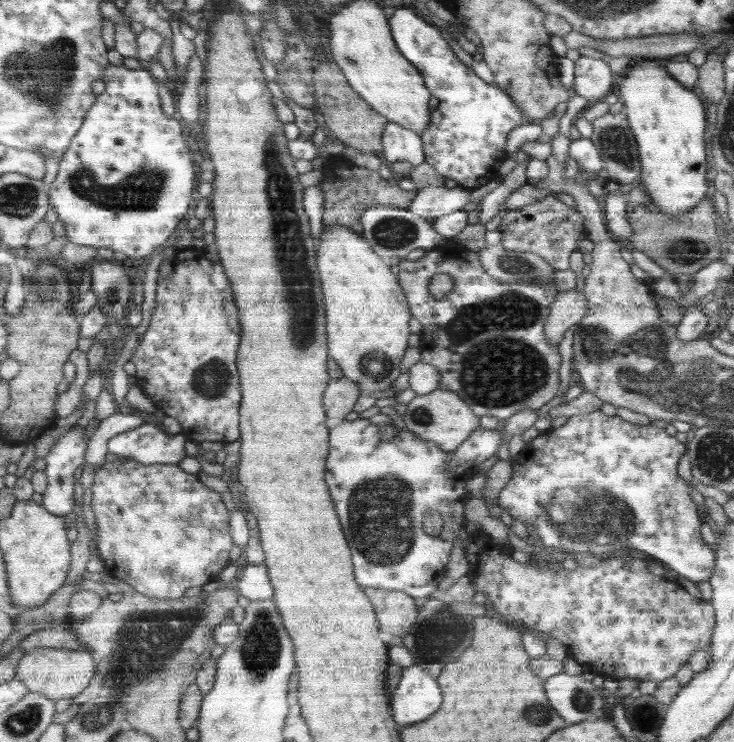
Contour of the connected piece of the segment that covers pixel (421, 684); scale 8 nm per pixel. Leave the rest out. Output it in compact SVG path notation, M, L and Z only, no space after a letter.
M422 665L404 667L401 678L393 692L392 716L396 724L408 726L432 716L442 702L442 692L436 678Z

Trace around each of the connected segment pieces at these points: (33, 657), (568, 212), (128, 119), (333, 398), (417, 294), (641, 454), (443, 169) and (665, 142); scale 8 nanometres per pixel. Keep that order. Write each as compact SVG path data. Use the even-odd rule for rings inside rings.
M40 648L24 654L24 659L18 667L17 678L22 680L29 692L44 694L50 700L73 698L88 686L94 674L94 660L88 650L58 650L58 648Z
M546 196L538 202L508 212L503 216L497 231L502 234L501 244L505 250L537 254L557 270L569 268L570 254L577 251L578 241L586 238L584 219L577 208L566 206L554 196Z
M124 65L107 66L102 80L105 90L99 94L96 108L88 112L84 128L79 128L80 136L71 140L72 148L67 148L61 156L56 180L48 185L49 205L64 222L68 242L95 249L112 249L114 253L124 253L127 258L144 258L170 238L188 212L196 178L192 168L194 162L184 144L180 122L164 116L160 110L158 86L147 70L128 70Z
M342 377L333 379L323 395L323 404L327 408L328 426L334 428L344 421L344 416L355 409L361 388L356 381Z
M451 244L432 249L416 261L410 261L404 258L403 261L400 261L398 270L400 284L403 286L404 292L407 294L407 300L408 304L411 305L412 314L414 314L415 318L418 319L423 326L422 337L424 341L420 345L421 361L436 367L436 370L441 374L439 384L440 389L459 393L460 397L471 405L476 416L494 416L494 418L498 418L501 423L512 415L515 415L518 411L542 408L544 404L548 404L548 402L556 396L556 392L558 392L558 388L560 388L560 378L558 378L560 356L558 356L558 346L548 342L544 334L544 322L546 322L551 310L551 305L555 302L555 296L558 294L554 284L553 286L538 286L537 284L508 284L507 282L496 280L495 277L484 270L477 252L470 252L470 250L464 248L457 248ZM436 274L450 274L455 281L454 288L441 300L434 299L428 291L430 280L432 276L436 276Z
M600 409L591 413L574 415L568 417L567 422L561 427L552 428L547 433L539 434L520 454L512 458L512 476L506 486L500 491L497 503L503 509L508 510L508 514L512 516L513 520L520 520L526 527L536 531L544 547L564 548L566 558L574 558L576 552L582 552L582 554L584 552L596 552L596 556L618 556L616 552L624 552L624 550L626 552L640 552L640 554L652 556L654 560L660 560L661 563L666 563L672 570L678 572L680 576L684 576L684 578L688 578L694 583L707 581L715 571L714 560L716 558L712 554L712 548L700 536L700 518L698 518L696 504L690 498L690 486L676 472L676 466L678 466L678 462L680 462L684 452L686 452L684 443L678 442L676 437L668 435L664 429L658 428L651 423L642 426L631 424L618 415L609 416L604 414Z
M409 8L396 9L390 17L390 25L399 51L419 69L434 102L431 123L428 123L427 130L424 130L421 134L423 151L426 153L425 163L434 168L438 174L444 176L450 184L466 189L480 188L496 180L498 178L498 168L501 167L504 152L506 152L506 138L516 126L522 126L522 124L529 122L527 116L513 101L508 92L495 83L486 84L466 64L462 64L456 58L456 54L452 52L450 44L442 38L438 27L434 28L434 26L426 24Z
M638 59L624 74L619 90L619 100L624 104L624 113L639 148L640 178L644 192L648 194L652 204L666 216L680 216L694 210L696 204L706 198L708 190L704 148L706 112L700 98L694 92L686 90L684 84L677 81L658 59Z

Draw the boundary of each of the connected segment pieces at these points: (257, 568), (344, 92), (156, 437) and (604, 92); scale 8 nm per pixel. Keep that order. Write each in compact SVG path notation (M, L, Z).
M264 563L258 565L241 564L239 575L233 585L239 594L250 601L268 600L275 595L270 579L267 566Z
M321 61L315 68L315 102L322 112L325 122L334 139L344 141L348 146L357 148L362 153L383 150L383 132L389 121L382 113L376 112L367 100L348 84L347 77L335 62Z
M142 423L132 430L122 429L107 442L108 453L119 457L132 457L139 464L177 464L186 458L184 442L188 437L181 432L172 434L151 423Z
M582 56L575 60L573 88L586 100L600 100L610 94L614 80L609 63L602 59Z

